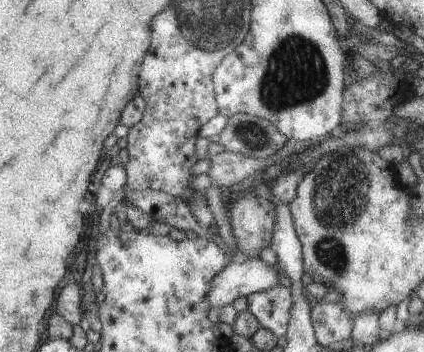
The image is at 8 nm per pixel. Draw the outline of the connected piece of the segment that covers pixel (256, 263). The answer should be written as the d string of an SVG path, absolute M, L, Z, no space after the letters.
M241 257L228 263L210 283L206 298L210 307L221 308L234 299L278 286L281 270L261 258Z

